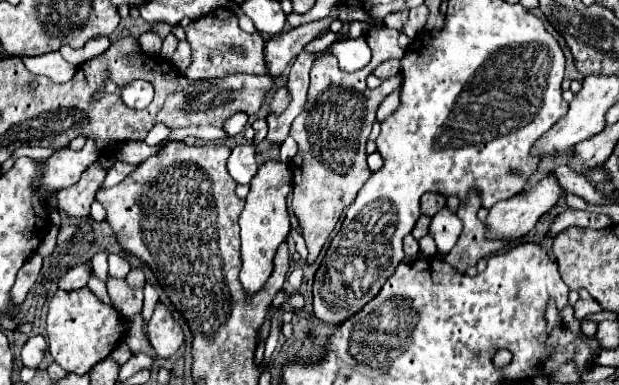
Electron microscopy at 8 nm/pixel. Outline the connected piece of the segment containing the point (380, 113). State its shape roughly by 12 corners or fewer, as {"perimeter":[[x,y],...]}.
{"perimeter":[[400,88],[380,104],[376,114],[384,122],[400,106]]}

